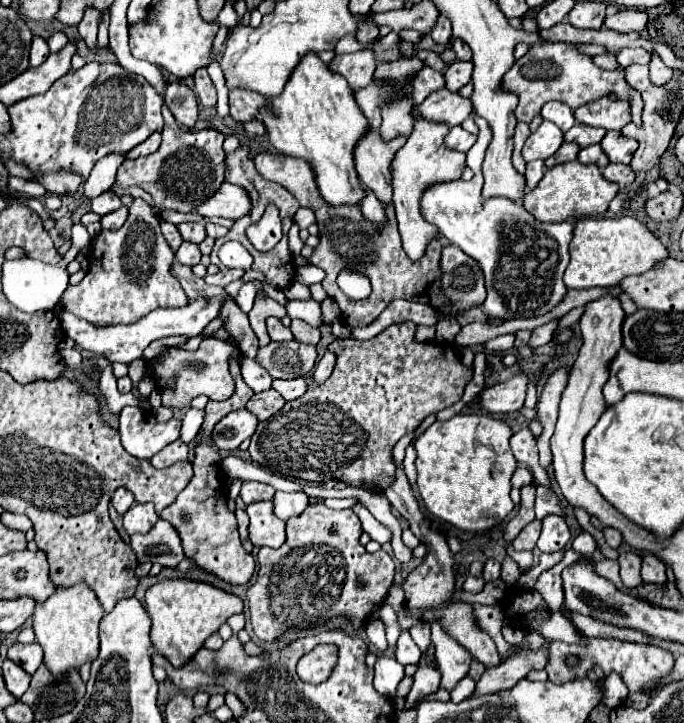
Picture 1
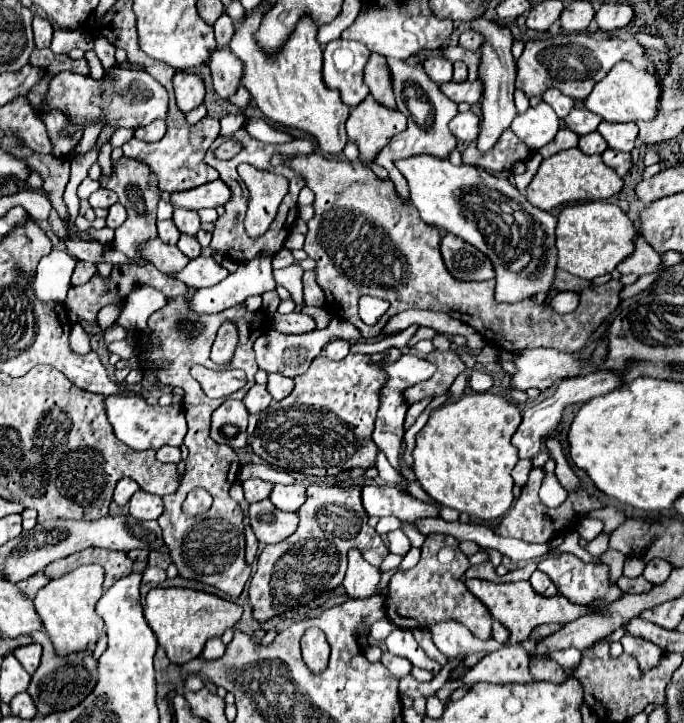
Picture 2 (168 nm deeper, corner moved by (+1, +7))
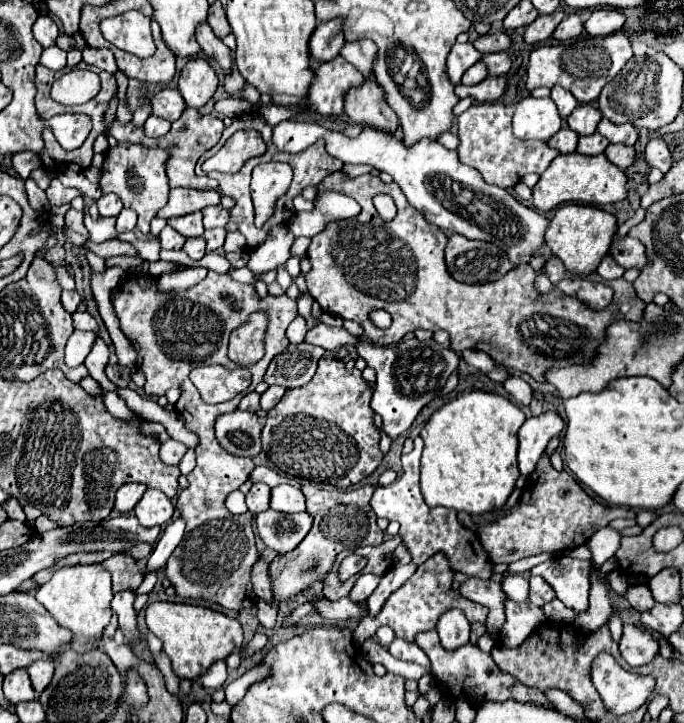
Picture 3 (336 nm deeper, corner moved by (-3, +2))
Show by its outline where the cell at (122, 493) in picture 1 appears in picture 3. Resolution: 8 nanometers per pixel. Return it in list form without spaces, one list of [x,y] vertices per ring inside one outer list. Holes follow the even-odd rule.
[[[129,483],[117,489],[117,501],[115,501],[115,509],[119,509],[121,513],[129,513],[133,511],[133,507],[139,503],[139,499],[145,493],[145,485],[141,483]]]

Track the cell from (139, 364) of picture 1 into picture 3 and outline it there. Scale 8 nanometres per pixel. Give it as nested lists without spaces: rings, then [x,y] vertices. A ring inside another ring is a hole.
[[[77,310],[72,314],[72,320],[75,329],[93,331],[95,333],[99,329],[96,320],[86,311]]]

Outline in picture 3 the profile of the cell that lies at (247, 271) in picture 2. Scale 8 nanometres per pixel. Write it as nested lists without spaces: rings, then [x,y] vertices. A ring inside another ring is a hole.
[[[287,225],[285,227],[273,227],[273,231],[269,231],[265,243],[261,243],[261,247],[257,247],[257,251],[251,253],[249,269],[253,269],[255,275],[261,275],[261,273],[265,273],[269,269],[277,269],[281,263],[285,263],[291,257],[291,253],[289,253],[291,245],[293,245],[293,233],[289,231],[289,227]]]

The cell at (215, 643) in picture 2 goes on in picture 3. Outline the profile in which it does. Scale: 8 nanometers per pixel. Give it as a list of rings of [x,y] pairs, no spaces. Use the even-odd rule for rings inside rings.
[[[219,661],[199,679],[199,683],[205,689],[219,689],[225,683],[225,679],[227,679],[227,665],[223,661]]]

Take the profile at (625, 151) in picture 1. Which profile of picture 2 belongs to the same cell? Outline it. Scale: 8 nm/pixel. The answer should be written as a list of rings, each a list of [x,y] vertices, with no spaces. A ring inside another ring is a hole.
[[[601,122],[597,132],[605,138],[609,148],[621,150],[621,152],[631,152],[635,148],[637,140],[637,126],[633,122],[627,124],[613,124],[613,122]]]

